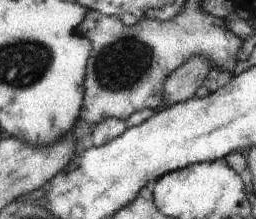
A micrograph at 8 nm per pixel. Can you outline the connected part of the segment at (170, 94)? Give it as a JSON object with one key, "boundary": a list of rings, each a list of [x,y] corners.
{"boundary":[[[192,58],[180,66],[162,84],[166,107],[195,98],[196,90],[204,85],[212,64],[206,58]]]}

